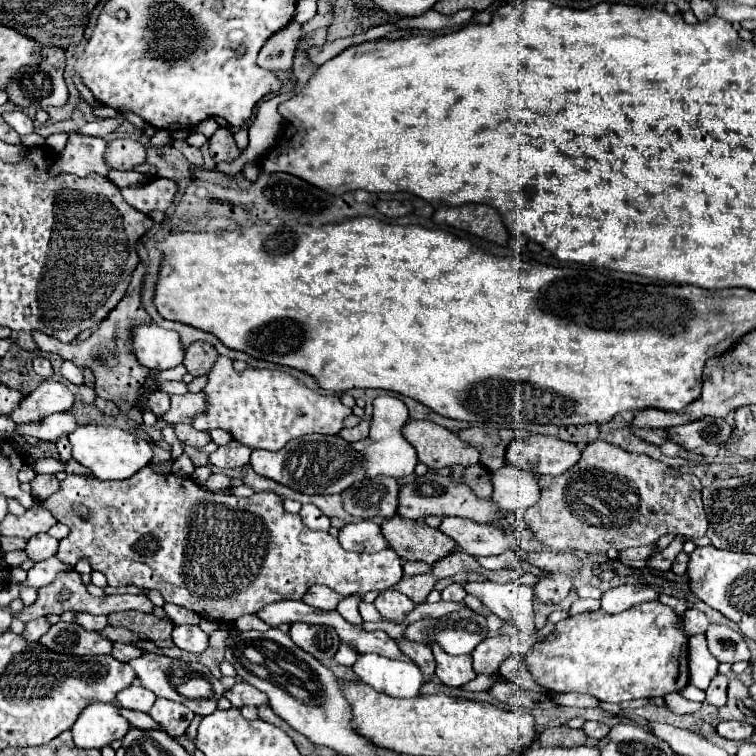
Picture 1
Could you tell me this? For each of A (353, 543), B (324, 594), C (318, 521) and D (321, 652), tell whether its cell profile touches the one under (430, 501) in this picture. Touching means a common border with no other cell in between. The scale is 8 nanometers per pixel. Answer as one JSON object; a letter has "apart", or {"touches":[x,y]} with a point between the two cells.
{"A":"apart","B":"apart","C":"apart","D":"apart"}

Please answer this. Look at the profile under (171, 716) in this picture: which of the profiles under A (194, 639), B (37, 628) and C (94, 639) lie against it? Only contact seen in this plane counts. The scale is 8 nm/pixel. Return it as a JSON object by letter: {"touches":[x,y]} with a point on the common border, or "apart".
{"A":"apart","B":"apart","C":"apart"}

